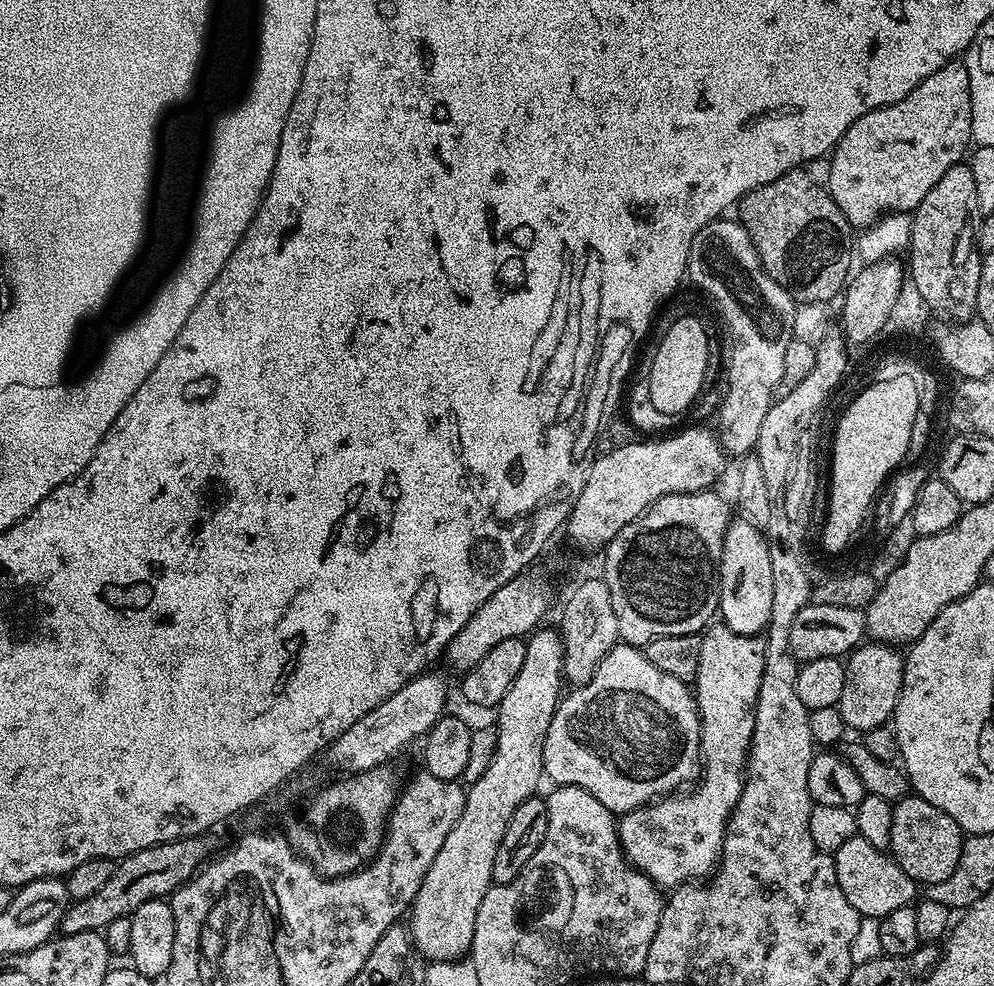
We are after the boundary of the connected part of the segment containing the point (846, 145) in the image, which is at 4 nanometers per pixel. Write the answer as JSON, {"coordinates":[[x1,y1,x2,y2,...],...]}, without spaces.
{"coordinates":[[953,62,927,76,919,86,910,90,906,98,870,110,870,114,858,118,858,122,854,122,850,130,846,130,843,138,836,143,827,161,829,164,826,187,838,210,846,214,853,229,864,230,885,214,908,214,916,209,946,170,965,159,971,144,970,74,962,62]]}

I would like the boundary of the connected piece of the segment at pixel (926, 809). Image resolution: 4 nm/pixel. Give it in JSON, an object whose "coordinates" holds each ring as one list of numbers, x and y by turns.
{"coordinates":[[909,794,892,804,890,842,888,843,890,855,902,870,906,870,906,874,910,874,910,878,916,881,917,885,929,886,950,877,958,864,965,837,966,833,964,829,958,826,958,822,954,822,954,818,950,818,950,814,938,810,938,806,926,802,926,798]]}

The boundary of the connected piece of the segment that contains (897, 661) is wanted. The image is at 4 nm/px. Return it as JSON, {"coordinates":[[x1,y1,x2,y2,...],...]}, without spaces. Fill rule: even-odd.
{"coordinates":[[864,642,847,657,844,673,846,686,842,686,839,702,845,725,857,734,885,727,896,713,898,698,904,681,905,657,895,647,879,642]]}

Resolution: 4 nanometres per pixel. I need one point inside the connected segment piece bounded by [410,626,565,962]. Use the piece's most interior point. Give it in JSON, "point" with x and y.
{"point":[443,914]}

